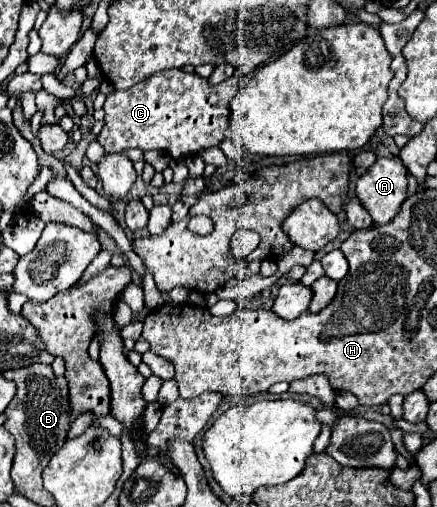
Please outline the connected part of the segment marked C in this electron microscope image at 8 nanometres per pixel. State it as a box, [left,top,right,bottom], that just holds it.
[98,70,240,158]

